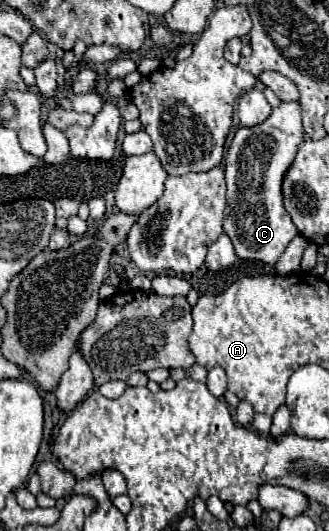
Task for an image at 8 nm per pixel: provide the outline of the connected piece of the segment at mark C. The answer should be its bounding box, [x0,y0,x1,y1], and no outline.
[224,103,304,265]

